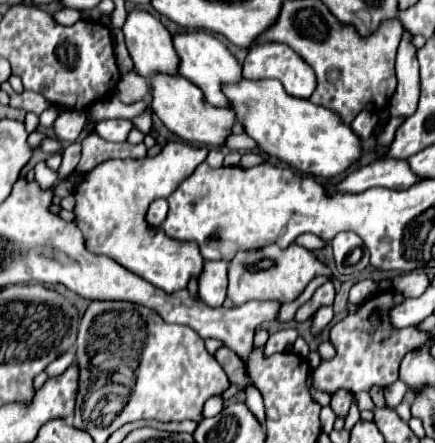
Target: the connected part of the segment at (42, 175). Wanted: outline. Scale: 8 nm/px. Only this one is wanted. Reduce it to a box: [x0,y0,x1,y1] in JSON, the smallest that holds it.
[34,162,58,188]

